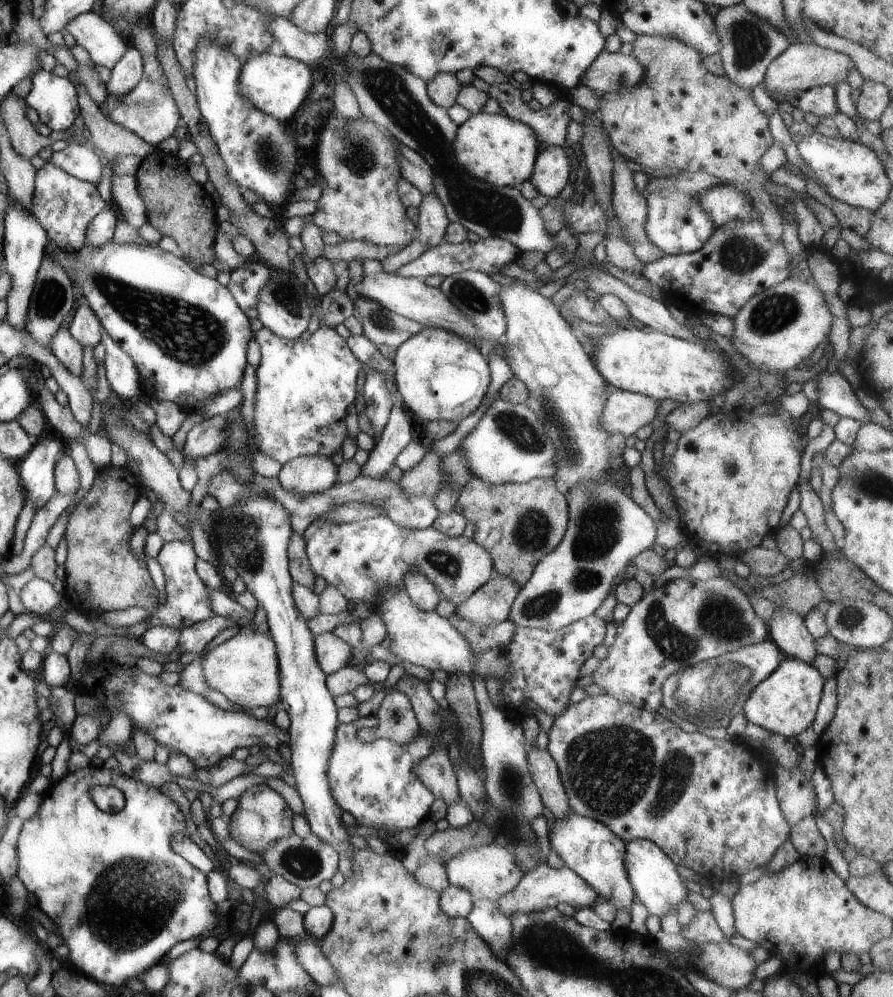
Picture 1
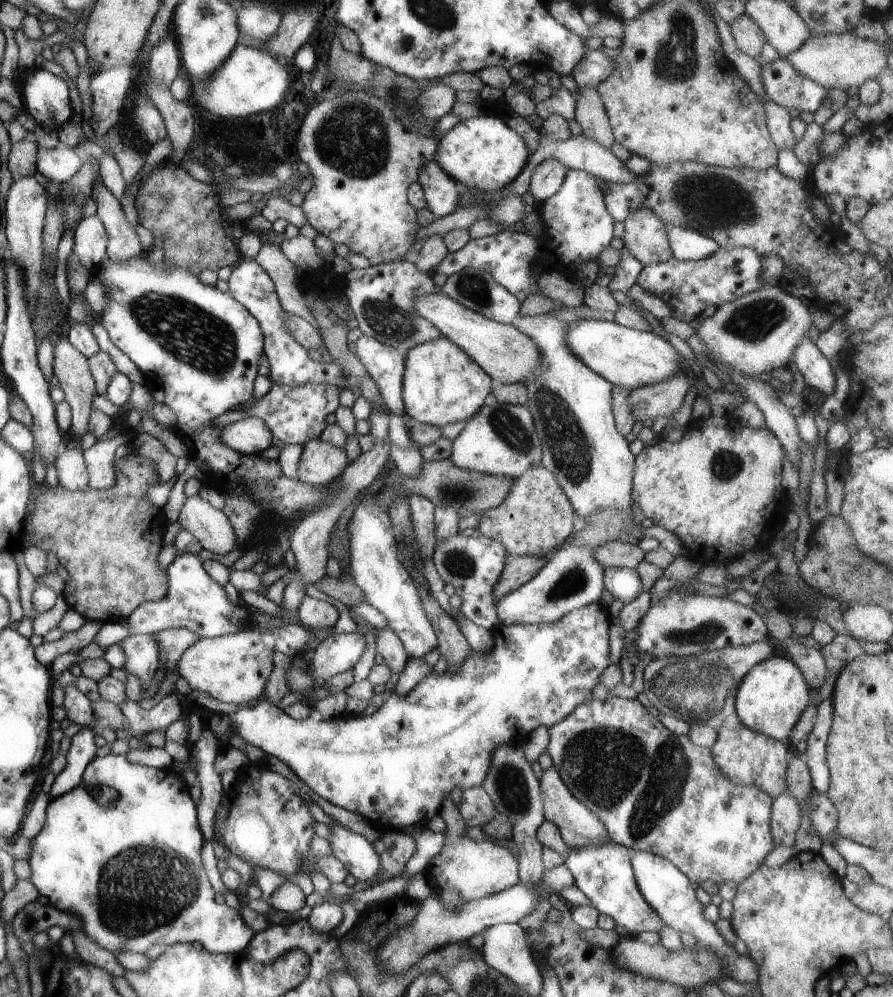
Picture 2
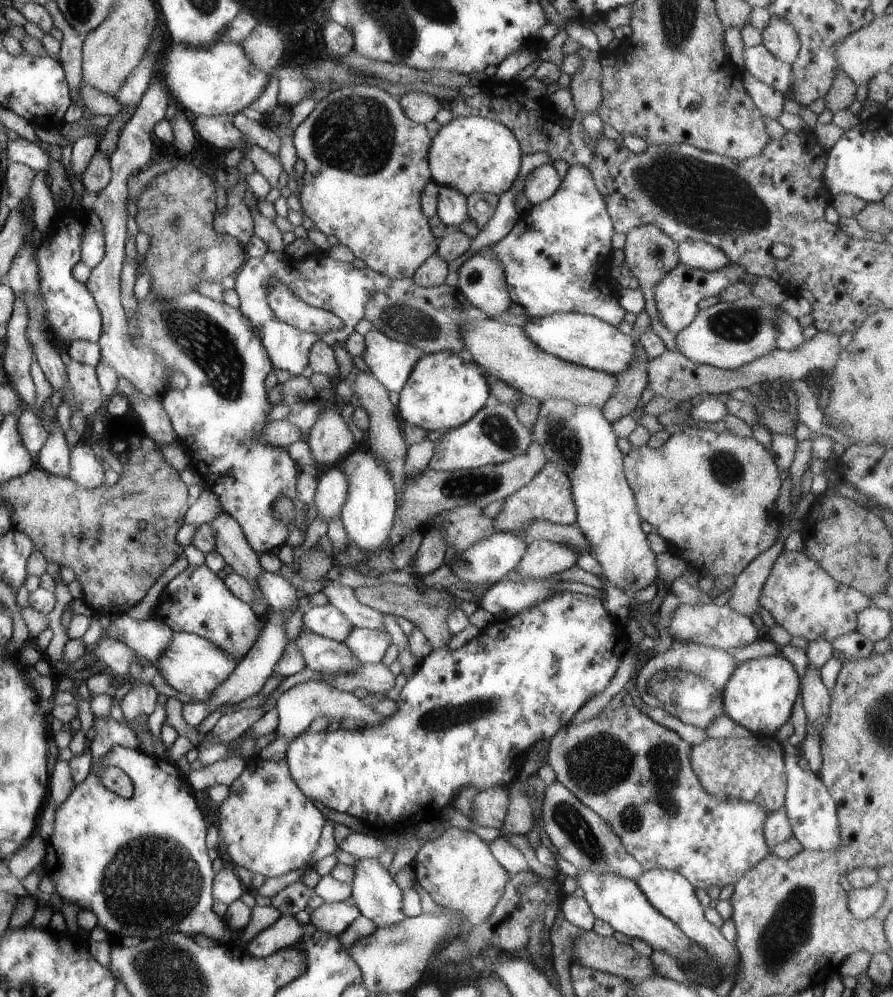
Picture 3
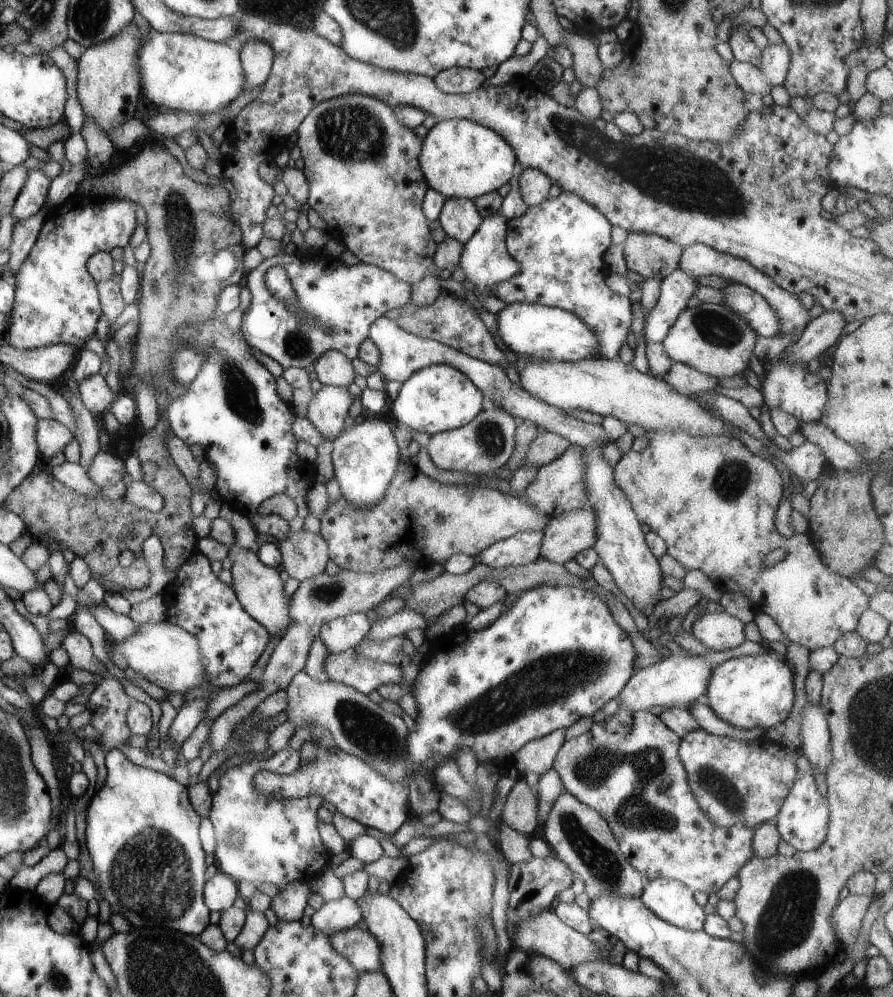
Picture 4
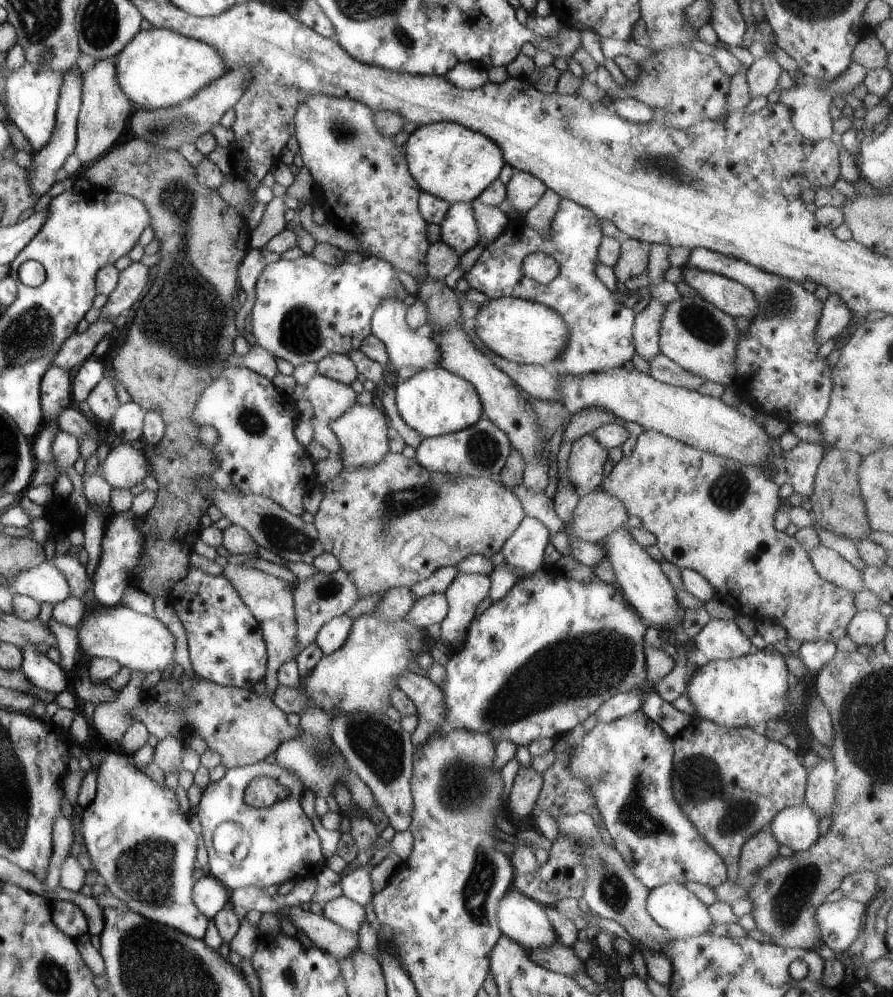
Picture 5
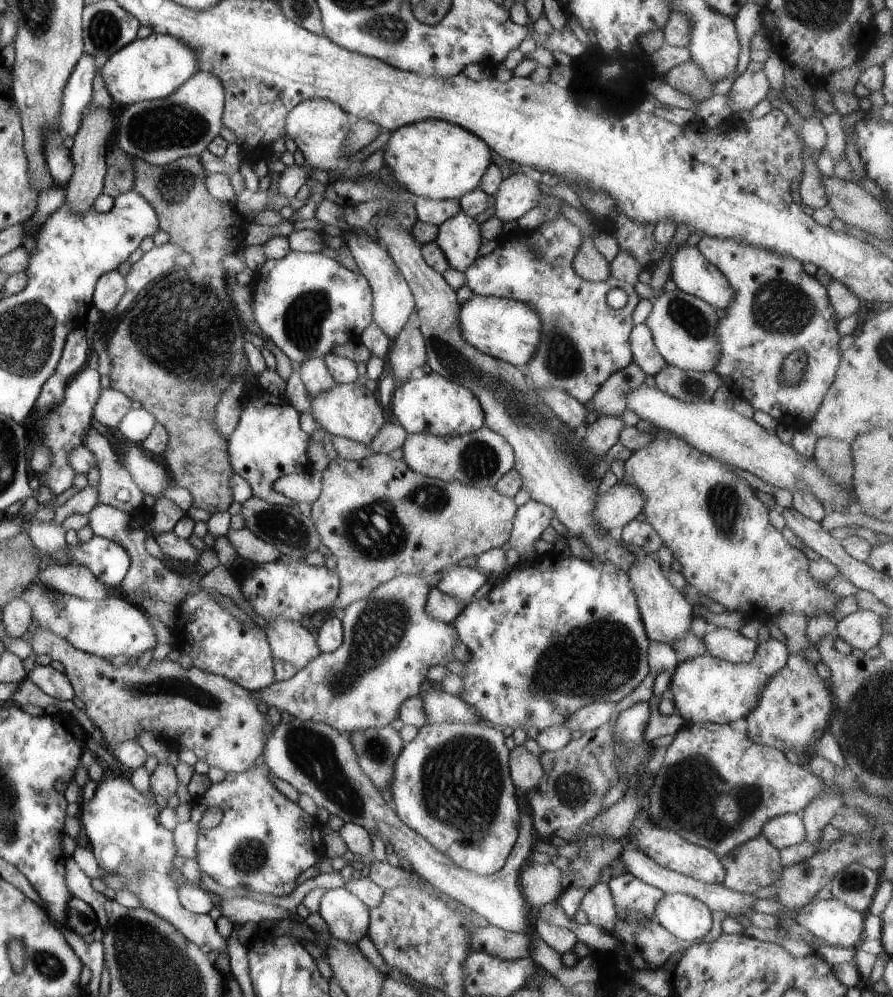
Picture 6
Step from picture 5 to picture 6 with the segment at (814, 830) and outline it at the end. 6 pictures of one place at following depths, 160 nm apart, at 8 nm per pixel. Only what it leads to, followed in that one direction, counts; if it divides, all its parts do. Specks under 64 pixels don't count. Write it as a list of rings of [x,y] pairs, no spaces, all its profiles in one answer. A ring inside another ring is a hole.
[[[788,813],[770,819],[762,829],[764,835],[772,846],[783,849],[805,840],[805,824],[802,815]]]

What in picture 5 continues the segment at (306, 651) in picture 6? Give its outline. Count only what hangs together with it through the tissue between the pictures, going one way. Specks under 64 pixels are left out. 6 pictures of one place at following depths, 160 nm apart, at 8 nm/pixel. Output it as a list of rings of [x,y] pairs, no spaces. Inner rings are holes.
[[[228,563],[223,568],[223,575],[234,585],[236,592],[242,597],[246,606],[258,621],[267,648],[267,673],[263,680],[266,684],[264,694],[270,696],[280,685],[277,681],[278,669],[285,662],[295,661],[295,657],[299,654],[301,648],[292,596],[293,586],[253,567],[246,568],[243,564]]]

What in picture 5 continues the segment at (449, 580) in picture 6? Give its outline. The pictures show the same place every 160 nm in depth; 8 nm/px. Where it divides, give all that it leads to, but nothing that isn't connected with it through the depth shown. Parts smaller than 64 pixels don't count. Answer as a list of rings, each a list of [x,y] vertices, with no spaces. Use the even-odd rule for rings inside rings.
[[[459,572],[445,590],[449,611],[436,630],[437,638],[442,639],[452,653],[463,647],[468,623],[475,617],[479,602],[489,596],[490,587],[488,575]]]

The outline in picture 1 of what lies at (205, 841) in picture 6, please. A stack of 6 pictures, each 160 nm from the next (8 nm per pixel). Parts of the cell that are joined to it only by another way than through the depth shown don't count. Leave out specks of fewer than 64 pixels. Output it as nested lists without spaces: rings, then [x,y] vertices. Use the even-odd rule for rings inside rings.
[[[266,783],[251,786],[237,799],[237,810],[231,816],[230,836],[241,846],[260,853],[272,842],[293,834],[294,812],[286,804],[286,800]]]

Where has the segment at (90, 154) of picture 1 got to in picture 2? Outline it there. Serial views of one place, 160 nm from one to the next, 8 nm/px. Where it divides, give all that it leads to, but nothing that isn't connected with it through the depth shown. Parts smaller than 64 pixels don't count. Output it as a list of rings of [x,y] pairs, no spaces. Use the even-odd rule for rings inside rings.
[[[59,145],[53,149],[37,150],[36,168],[49,181],[65,183],[78,172],[83,158],[80,158],[68,145]]]

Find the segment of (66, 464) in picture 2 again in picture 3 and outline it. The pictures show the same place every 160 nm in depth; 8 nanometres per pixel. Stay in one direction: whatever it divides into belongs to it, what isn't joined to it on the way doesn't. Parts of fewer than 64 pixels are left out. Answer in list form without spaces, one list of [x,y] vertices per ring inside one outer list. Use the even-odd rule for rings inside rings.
[[[78,443],[71,448],[71,465],[70,479],[87,489],[104,487],[105,471],[90,445]]]

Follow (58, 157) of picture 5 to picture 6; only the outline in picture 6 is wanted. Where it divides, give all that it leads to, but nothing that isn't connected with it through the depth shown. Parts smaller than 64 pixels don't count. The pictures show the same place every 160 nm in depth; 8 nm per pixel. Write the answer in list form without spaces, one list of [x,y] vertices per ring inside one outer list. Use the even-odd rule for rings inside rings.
[[[86,52],[80,57],[76,66],[72,69],[66,86],[64,87],[62,108],[61,108],[61,124],[62,132],[74,134],[81,128],[81,120],[86,112],[88,105],[92,104],[92,80],[98,74],[99,66],[96,59]]]

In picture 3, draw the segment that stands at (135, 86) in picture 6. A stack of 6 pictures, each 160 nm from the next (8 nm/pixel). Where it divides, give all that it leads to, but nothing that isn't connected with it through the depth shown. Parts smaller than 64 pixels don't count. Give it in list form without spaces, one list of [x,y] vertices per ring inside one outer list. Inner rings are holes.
[[[169,41],[160,56],[161,75],[177,107],[191,117],[235,115],[252,104],[265,91],[268,74],[256,68],[241,44],[214,41],[205,47],[191,47]]]

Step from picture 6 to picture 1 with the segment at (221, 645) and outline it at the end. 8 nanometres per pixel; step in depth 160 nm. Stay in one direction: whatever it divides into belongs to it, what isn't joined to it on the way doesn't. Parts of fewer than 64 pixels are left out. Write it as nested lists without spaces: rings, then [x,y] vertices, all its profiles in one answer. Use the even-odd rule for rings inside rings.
[[[172,540],[166,542],[156,558],[162,566],[164,577],[166,578],[166,603],[160,606],[147,622],[150,627],[154,626],[172,626],[176,630],[189,628],[196,624],[212,618],[214,612],[210,608],[210,594],[204,582],[198,578],[195,565],[198,560],[196,552],[192,547],[191,540]]]

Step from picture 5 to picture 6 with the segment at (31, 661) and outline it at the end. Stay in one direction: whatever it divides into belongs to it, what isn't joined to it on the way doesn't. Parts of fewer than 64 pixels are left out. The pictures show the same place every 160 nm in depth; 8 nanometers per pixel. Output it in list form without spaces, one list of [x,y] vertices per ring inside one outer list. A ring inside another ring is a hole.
[[[36,664],[32,671],[27,674],[26,679],[30,679],[38,688],[58,700],[76,700],[73,686],[69,678],[50,665]]]

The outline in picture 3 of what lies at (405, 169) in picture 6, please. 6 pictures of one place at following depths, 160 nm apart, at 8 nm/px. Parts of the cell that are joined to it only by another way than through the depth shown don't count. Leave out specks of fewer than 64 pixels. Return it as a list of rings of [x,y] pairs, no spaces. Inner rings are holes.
[[[476,115],[454,117],[441,126],[431,138],[428,160],[431,180],[440,187],[450,187],[467,197],[474,192],[498,197],[512,188],[522,157],[519,142],[507,126]]]

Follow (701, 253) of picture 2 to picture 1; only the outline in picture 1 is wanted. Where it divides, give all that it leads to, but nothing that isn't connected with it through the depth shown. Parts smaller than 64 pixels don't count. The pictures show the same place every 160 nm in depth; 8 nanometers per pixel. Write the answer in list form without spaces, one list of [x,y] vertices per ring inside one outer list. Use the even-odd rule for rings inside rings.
[[[678,188],[650,192],[646,194],[646,206],[646,236],[665,255],[689,254],[700,250],[717,228],[712,218],[706,214],[706,210],[698,206],[698,196],[694,192],[684,192]]]

